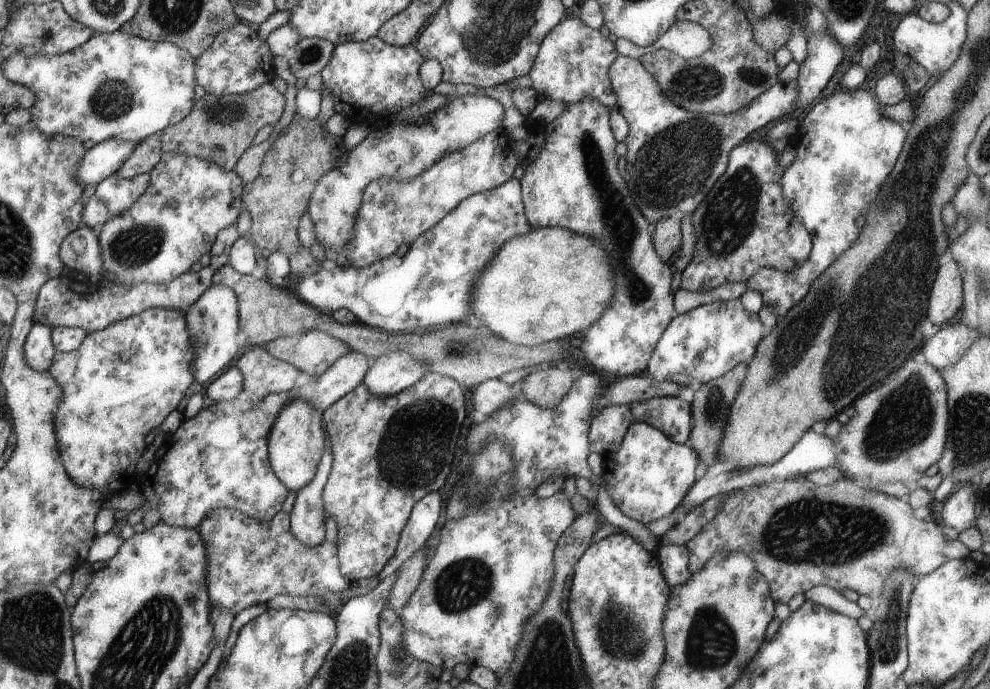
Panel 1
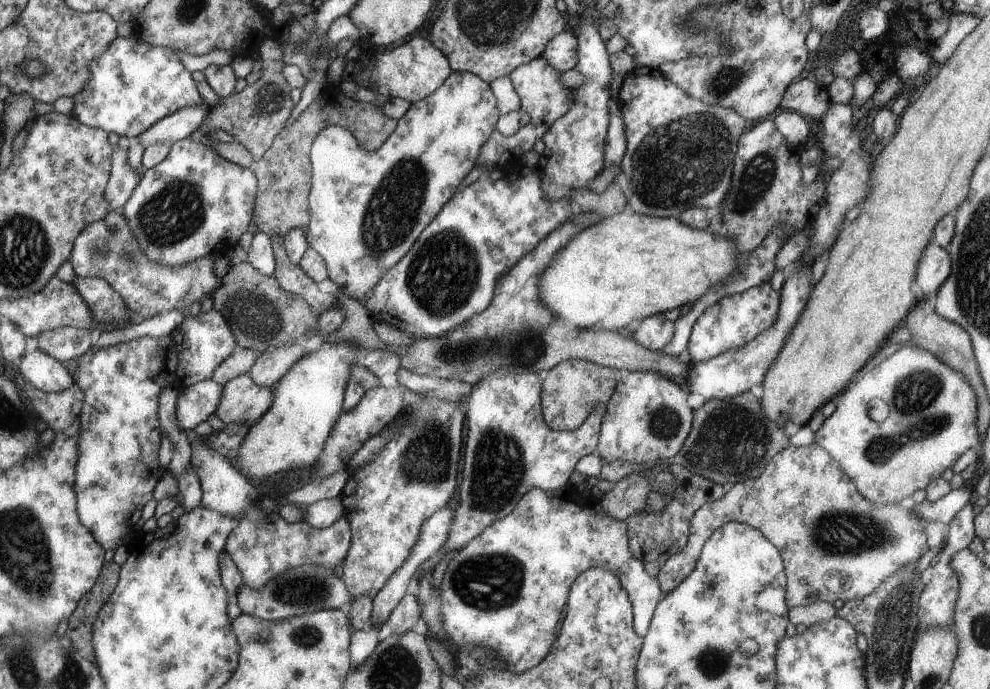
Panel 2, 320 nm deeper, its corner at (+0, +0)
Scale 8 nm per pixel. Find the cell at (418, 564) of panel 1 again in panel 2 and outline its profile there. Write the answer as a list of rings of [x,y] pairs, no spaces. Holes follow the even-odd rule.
[[[413,589],[391,612],[388,620],[380,628],[379,638],[385,639],[388,636],[403,635],[405,632],[412,631],[414,624],[420,620],[421,616],[422,606]]]

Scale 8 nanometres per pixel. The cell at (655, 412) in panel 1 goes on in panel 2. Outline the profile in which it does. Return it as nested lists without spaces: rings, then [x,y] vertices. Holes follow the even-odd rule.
[[[626,369],[619,372],[620,384],[606,404],[607,414],[604,415],[599,434],[599,455],[604,462],[623,460],[648,465],[666,463],[666,460],[679,454],[691,432],[691,427],[694,426],[694,411],[686,403],[689,392],[660,373]]]

